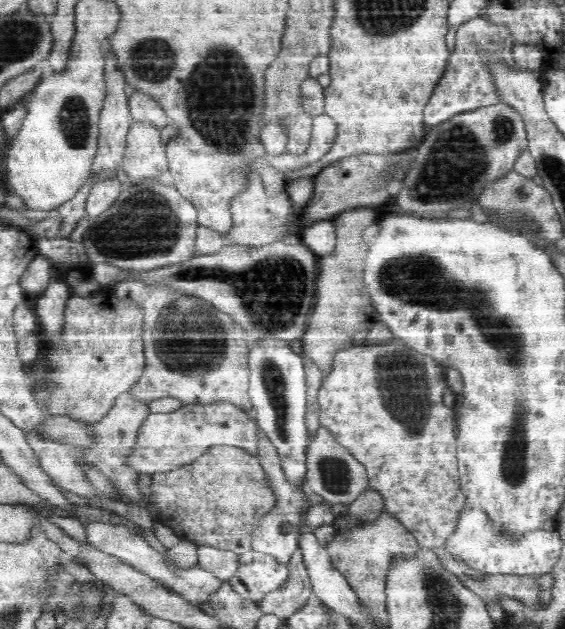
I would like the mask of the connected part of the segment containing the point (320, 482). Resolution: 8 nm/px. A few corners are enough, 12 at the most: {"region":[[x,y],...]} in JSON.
{"region":[[322,428],[307,446],[305,486],[350,507],[366,467]]}

